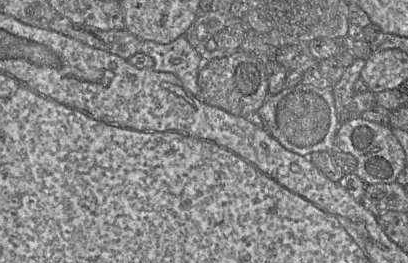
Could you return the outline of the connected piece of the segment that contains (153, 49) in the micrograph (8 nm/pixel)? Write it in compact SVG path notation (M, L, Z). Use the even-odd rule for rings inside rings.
M184 35L167 44L141 41L140 52L154 60L155 71L173 73L184 89L199 98L197 76L204 60Z

